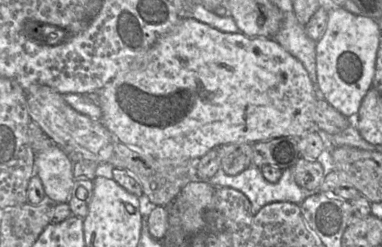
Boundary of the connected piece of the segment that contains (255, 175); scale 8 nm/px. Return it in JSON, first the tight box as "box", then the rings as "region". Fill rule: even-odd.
{"box":[195,166,320,215],"region":[[[250,166],[241,173],[235,176],[229,176],[225,174],[221,169],[208,180],[200,180],[197,178],[195,181],[207,181],[215,188],[217,187],[229,187],[242,192],[250,201],[252,206],[252,212],[255,215],[263,206],[273,202],[290,202],[300,205],[307,197],[314,193],[320,193],[319,191],[309,191],[301,188],[294,179],[292,168],[287,168],[282,171],[282,175],[278,182],[268,182],[261,173],[261,168],[256,166]]]}

